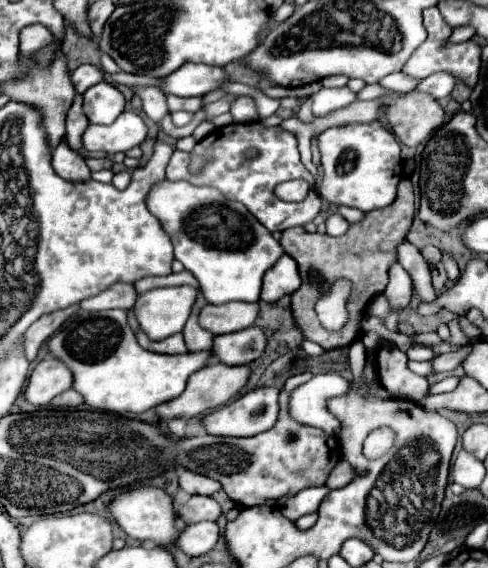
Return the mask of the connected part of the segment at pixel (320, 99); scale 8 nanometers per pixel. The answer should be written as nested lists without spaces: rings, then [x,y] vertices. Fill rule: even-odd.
[[[344,86],[344,88],[322,88],[316,94],[304,96],[300,100],[306,102],[308,98],[312,100],[312,114],[322,116],[322,114],[328,114],[328,112],[332,112],[336,108],[342,108],[342,106],[354,102],[356,94]]]

